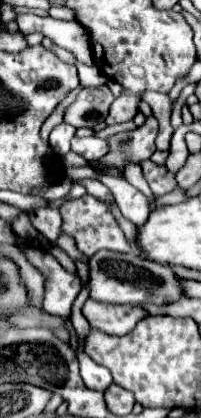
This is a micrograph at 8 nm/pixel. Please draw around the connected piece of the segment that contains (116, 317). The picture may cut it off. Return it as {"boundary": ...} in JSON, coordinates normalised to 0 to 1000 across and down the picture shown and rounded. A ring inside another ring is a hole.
{"boundary":[[[458,713],[428,718],[408,751],[428,756],[458,785],[567,804],[637,799],[697,766],[736,756],[736,746],[706,732],[647,732],[647,727],[567,732],[567,727],[458,722]]]}

